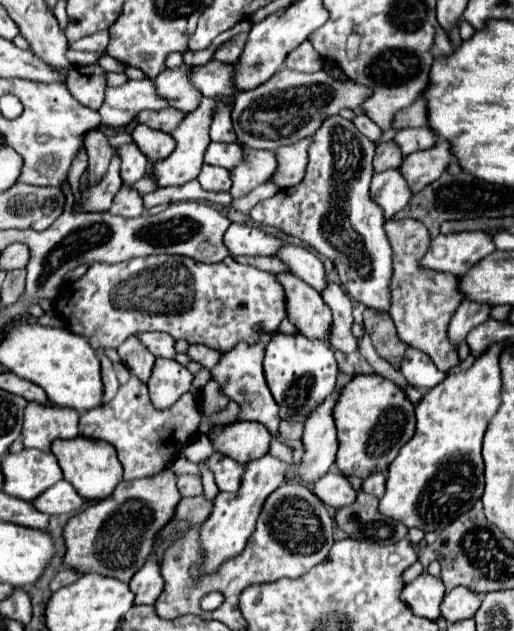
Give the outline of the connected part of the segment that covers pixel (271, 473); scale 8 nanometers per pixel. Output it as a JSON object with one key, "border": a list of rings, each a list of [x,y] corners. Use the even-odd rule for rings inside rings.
{"border":[[[265,455],[257,461],[247,463],[247,471],[241,479],[239,491],[219,493],[215,497],[213,513],[199,529],[199,545],[201,545],[203,561],[197,563],[197,565],[191,565],[191,579],[193,581],[201,579],[203,575],[213,575],[221,567],[221,563],[225,563],[227,559],[243,553],[243,547],[247,545],[247,539],[255,531],[255,523],[261,515],[263,503],[267,501],[267,495],[271,495],[271,491],[275,491],[283,483],[285,469],[287,469],[287,463],[283,463],[283,461],[279,461],[271,455]]]}

